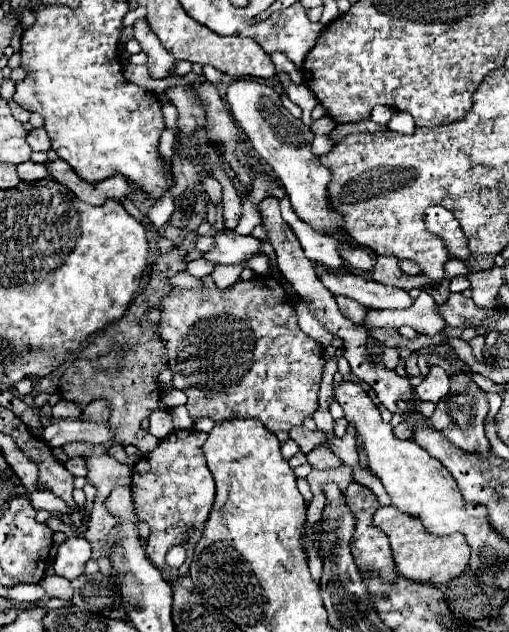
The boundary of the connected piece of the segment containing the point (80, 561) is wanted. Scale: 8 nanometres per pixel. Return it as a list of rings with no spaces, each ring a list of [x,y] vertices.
[[[70,537],[66,543],[58,547],[56,559],[54,559],[54,571],[56,575],[66,577],[68,581],[74,581],[78,575],[84,573],[84,567],[90,559],[90,543],[82,537]]]

